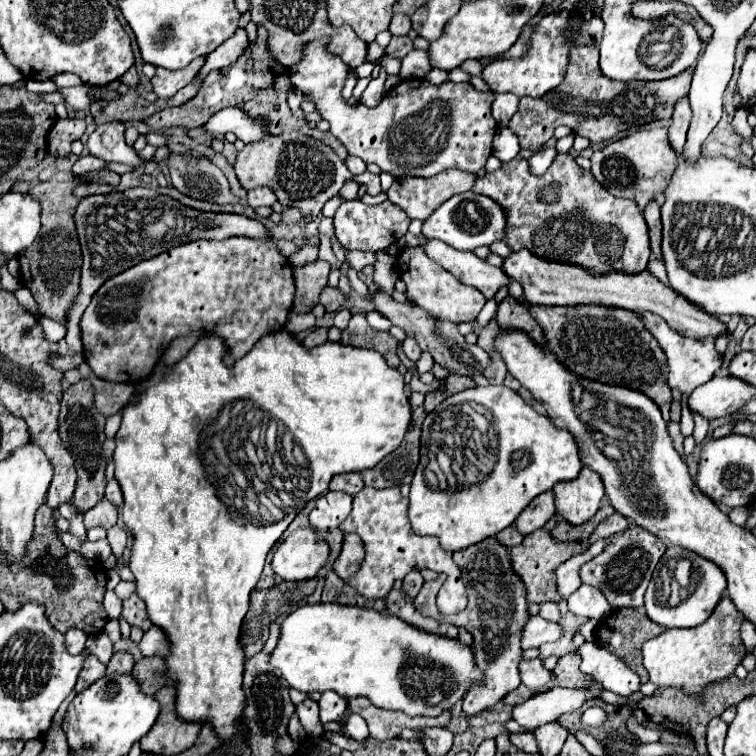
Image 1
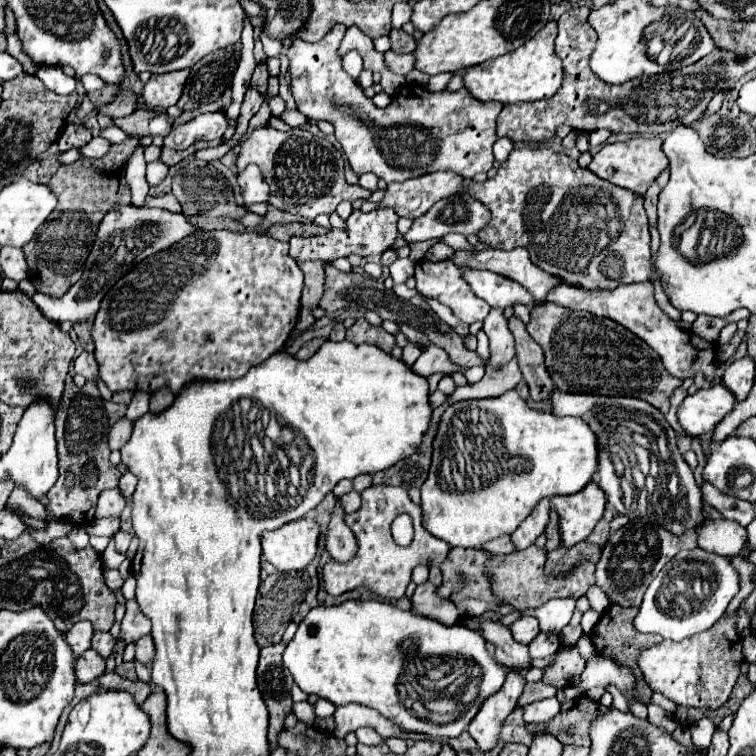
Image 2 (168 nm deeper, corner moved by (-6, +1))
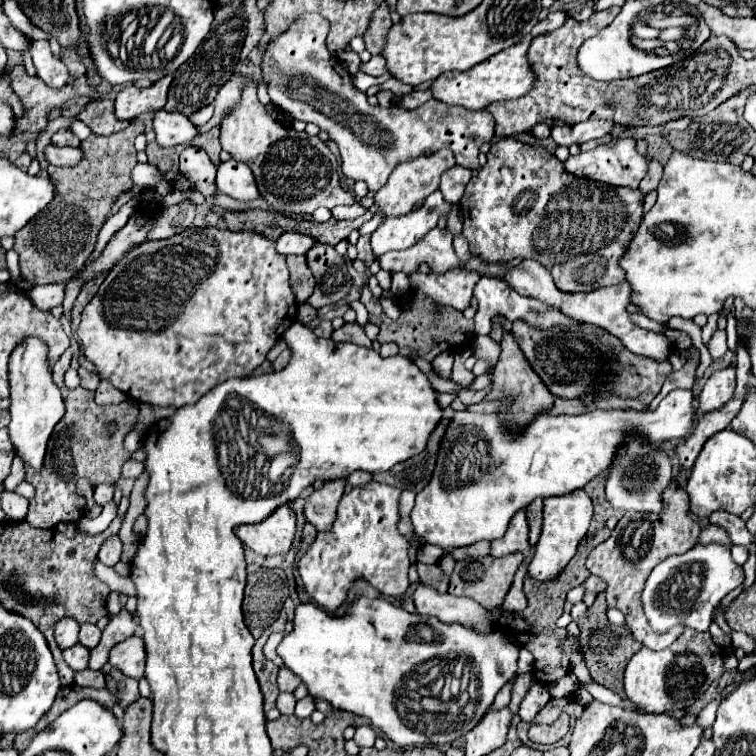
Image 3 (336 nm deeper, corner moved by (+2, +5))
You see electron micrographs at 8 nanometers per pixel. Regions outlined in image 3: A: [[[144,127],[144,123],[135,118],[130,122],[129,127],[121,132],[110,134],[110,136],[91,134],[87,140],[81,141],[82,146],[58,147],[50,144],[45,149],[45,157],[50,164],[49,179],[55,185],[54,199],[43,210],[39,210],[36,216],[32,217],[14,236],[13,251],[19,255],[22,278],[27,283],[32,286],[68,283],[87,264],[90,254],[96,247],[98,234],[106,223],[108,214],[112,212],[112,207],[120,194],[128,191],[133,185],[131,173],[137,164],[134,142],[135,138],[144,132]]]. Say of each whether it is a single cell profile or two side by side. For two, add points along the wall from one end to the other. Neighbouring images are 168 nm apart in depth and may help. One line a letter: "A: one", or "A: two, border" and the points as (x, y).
A: two, border (83, 145), (84, 154), (77, 164), (50, 165)

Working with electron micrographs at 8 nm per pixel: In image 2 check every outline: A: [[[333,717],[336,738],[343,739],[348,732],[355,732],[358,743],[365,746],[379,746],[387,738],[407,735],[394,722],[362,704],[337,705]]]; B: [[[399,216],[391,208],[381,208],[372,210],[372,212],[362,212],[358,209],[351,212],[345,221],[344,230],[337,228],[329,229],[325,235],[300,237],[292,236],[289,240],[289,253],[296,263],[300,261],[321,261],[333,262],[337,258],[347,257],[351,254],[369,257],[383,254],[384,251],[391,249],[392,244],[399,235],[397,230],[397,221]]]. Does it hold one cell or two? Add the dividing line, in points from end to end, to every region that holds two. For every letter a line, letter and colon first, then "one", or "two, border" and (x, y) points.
A: two, border (354, 731), (360, 726), (369, 726), (384, 739)
B: one

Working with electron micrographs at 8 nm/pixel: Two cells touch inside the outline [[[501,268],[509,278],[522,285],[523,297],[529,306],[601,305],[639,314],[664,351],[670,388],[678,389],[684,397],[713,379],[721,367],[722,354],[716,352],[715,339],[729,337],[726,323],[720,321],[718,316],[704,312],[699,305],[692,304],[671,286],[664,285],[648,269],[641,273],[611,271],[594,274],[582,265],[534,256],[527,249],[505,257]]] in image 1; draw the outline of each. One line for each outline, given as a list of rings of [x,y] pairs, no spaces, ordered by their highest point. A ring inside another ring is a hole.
[[[520,249],[505,257],[501,268],[509,278],[522,285],[523,297],[529,306],[601,305],[622,308],[637,314],[650,312],[665,319],[669,327],[685,337],[699,340],[729,337],[726,323],[720,321],[718,316],[704,312],[699,305],[692,304],[692,301],[672,290],[671,286],[664,285],[648,269],[641,273],[611,271],[594,274],[582,265],[534,256],[527,249]]]
[[[650,312],[640,313],[641,320],[644,320],[646,328],[652,333],[664,351],[668,362],[668,383],[671,389],[678,391],[688,397],[700,385],[708,383],[715,377],[716,371],[721,367],[722,354],[716,352],[715,339],[705,338],[705,340],[685,337],[669,327],[665,319]]]

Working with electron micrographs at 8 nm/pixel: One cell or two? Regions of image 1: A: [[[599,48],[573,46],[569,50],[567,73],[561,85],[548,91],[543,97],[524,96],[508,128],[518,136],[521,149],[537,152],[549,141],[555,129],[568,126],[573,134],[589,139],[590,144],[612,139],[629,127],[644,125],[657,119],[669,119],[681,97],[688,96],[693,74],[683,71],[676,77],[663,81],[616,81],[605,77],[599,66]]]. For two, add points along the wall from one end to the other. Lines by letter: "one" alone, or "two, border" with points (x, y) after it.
A: one

